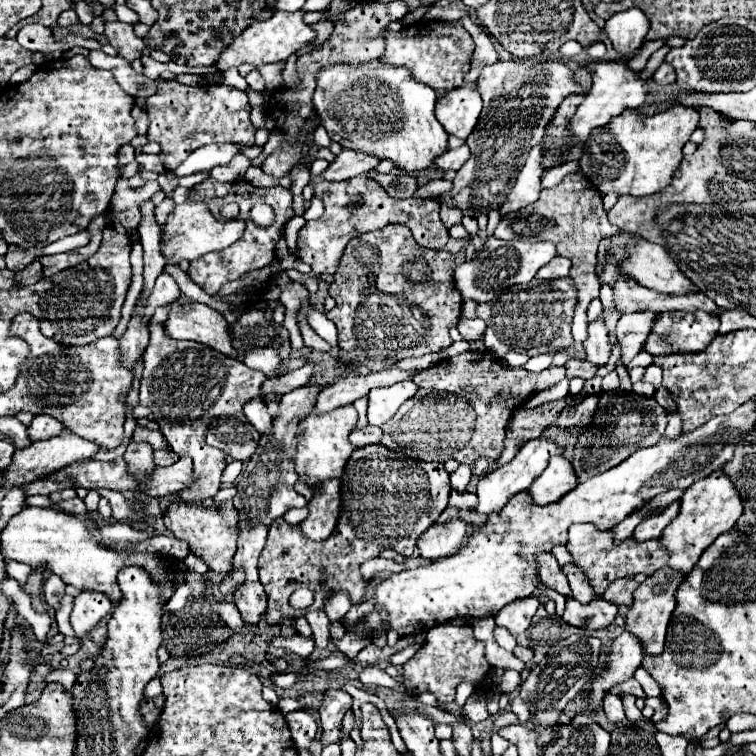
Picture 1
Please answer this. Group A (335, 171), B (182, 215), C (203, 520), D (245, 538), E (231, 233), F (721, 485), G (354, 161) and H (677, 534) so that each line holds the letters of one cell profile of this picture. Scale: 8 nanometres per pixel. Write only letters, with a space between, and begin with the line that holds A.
A G
B E
C
D
F H

